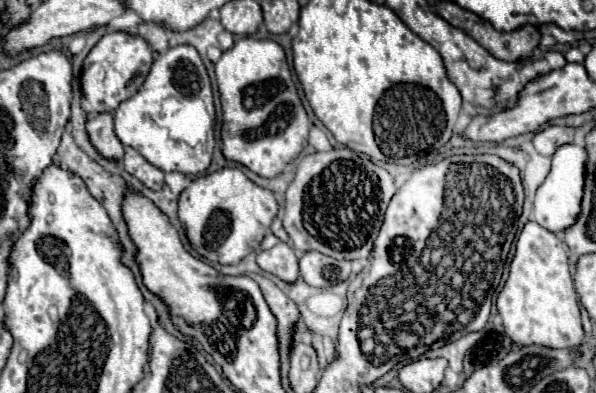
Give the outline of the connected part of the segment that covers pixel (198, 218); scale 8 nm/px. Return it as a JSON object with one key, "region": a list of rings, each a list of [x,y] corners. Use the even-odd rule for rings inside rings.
{"region":[[[222,168],[198,176],[178,196],[178,218],[192,248],[200,256],[206,256],[206,260],[218,264],[238,264],[246,254],[260,248],[276,212],[274,194],[248,180],[238,168]]]}

